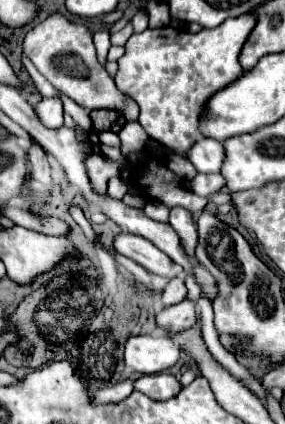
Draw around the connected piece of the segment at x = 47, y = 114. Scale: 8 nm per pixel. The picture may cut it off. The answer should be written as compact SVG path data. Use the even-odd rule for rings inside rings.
M44 97L38 105L36 105L36 113L40 117L40 121L48 127L60 127L64 123L62 115L62 99L60 97Z

